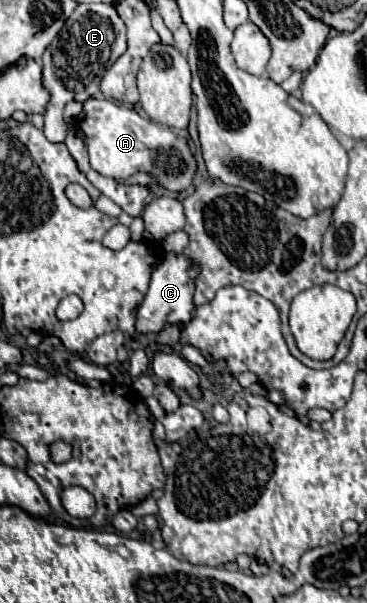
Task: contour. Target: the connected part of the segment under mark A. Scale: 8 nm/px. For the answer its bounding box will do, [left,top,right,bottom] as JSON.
[74,98,198,192]

